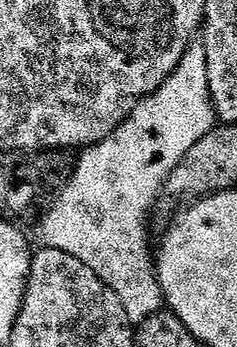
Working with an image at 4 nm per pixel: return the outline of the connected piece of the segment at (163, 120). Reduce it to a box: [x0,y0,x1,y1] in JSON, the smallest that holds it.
[75,42,217,326]

